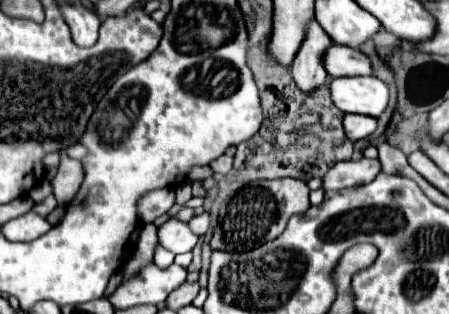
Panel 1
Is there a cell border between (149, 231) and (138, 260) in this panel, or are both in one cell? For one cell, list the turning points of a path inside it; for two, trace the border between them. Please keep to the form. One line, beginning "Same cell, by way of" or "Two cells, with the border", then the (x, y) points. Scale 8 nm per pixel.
Same cell, by way of (145, 246)

